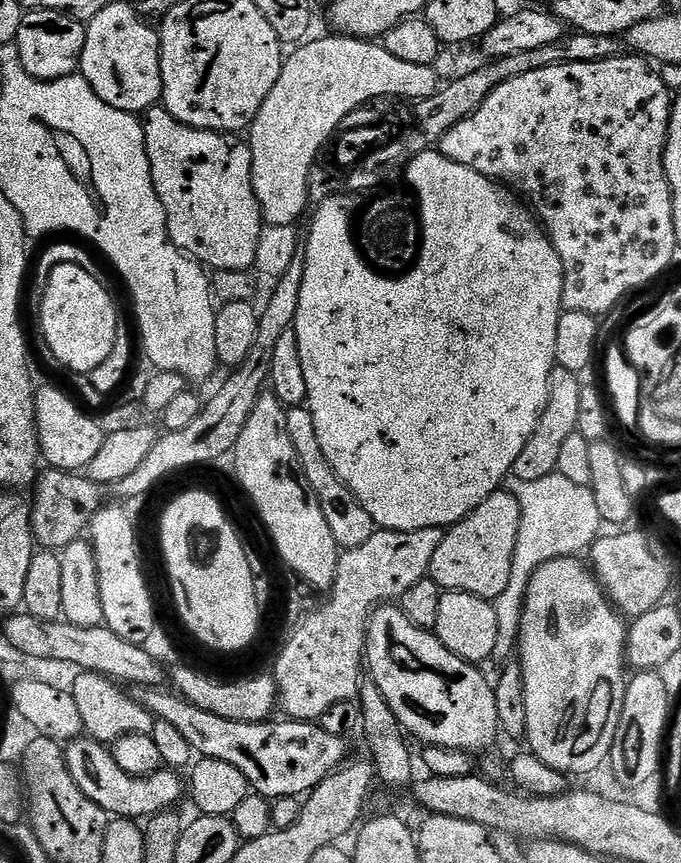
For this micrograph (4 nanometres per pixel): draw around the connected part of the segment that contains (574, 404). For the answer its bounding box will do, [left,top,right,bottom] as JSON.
[511,366,586,482]

